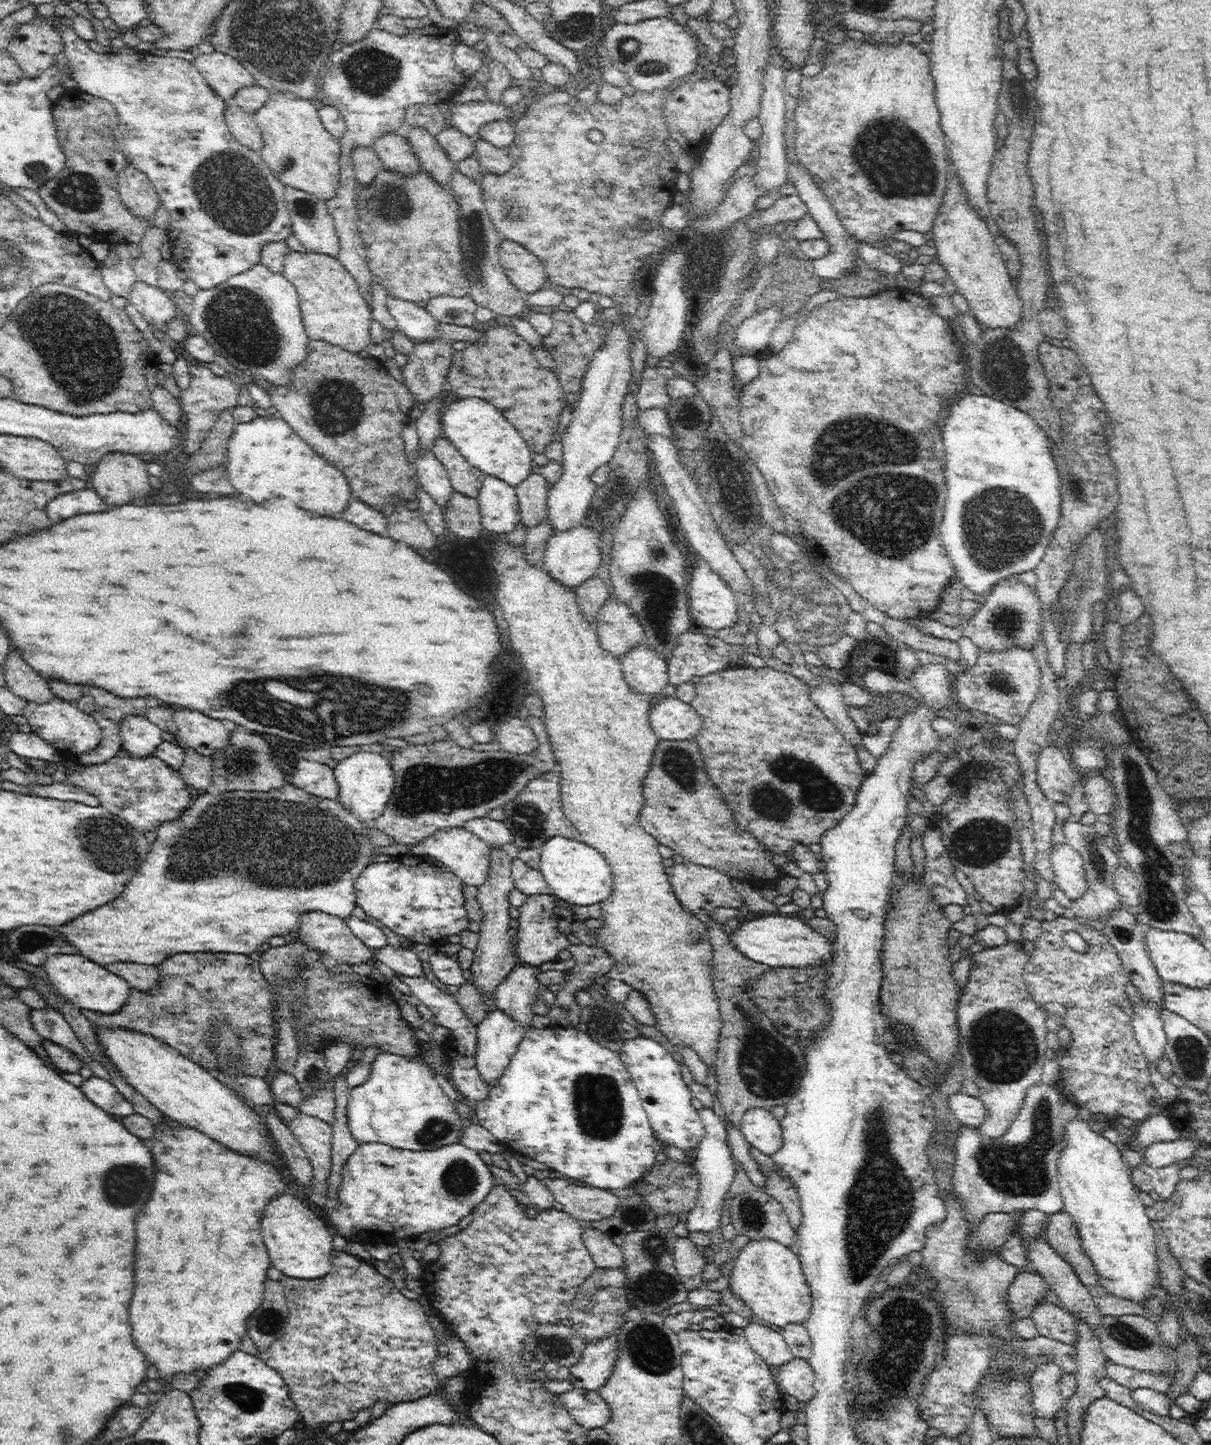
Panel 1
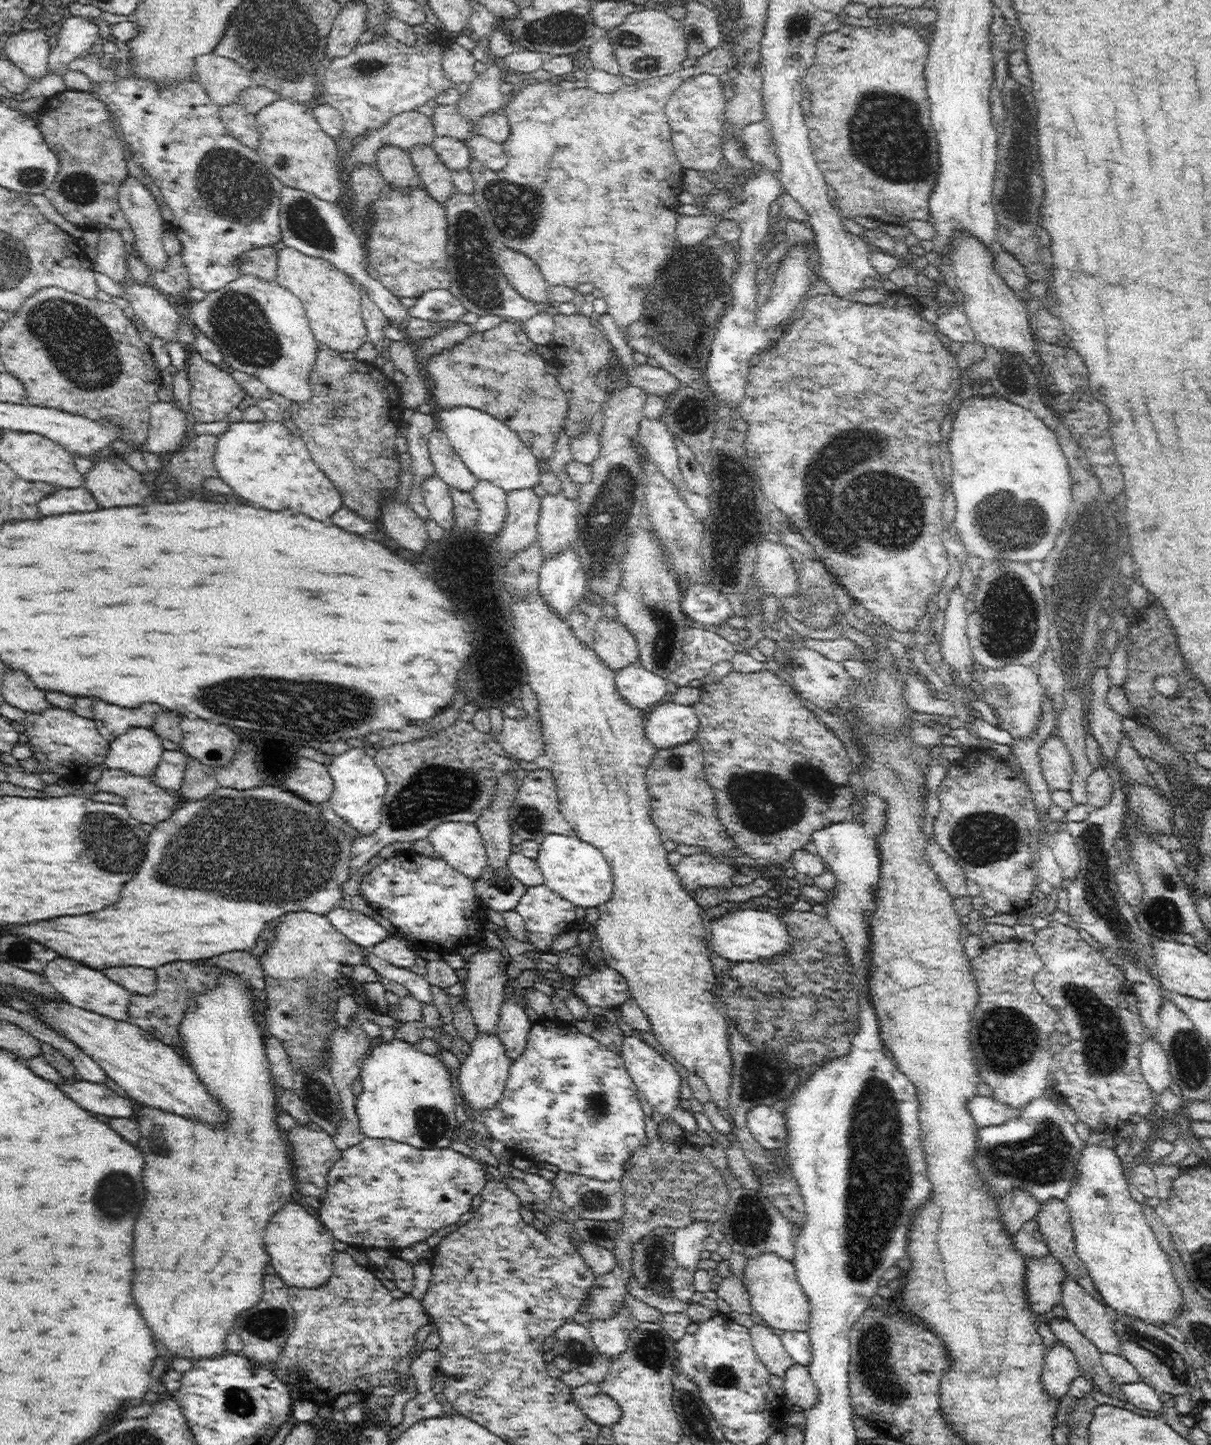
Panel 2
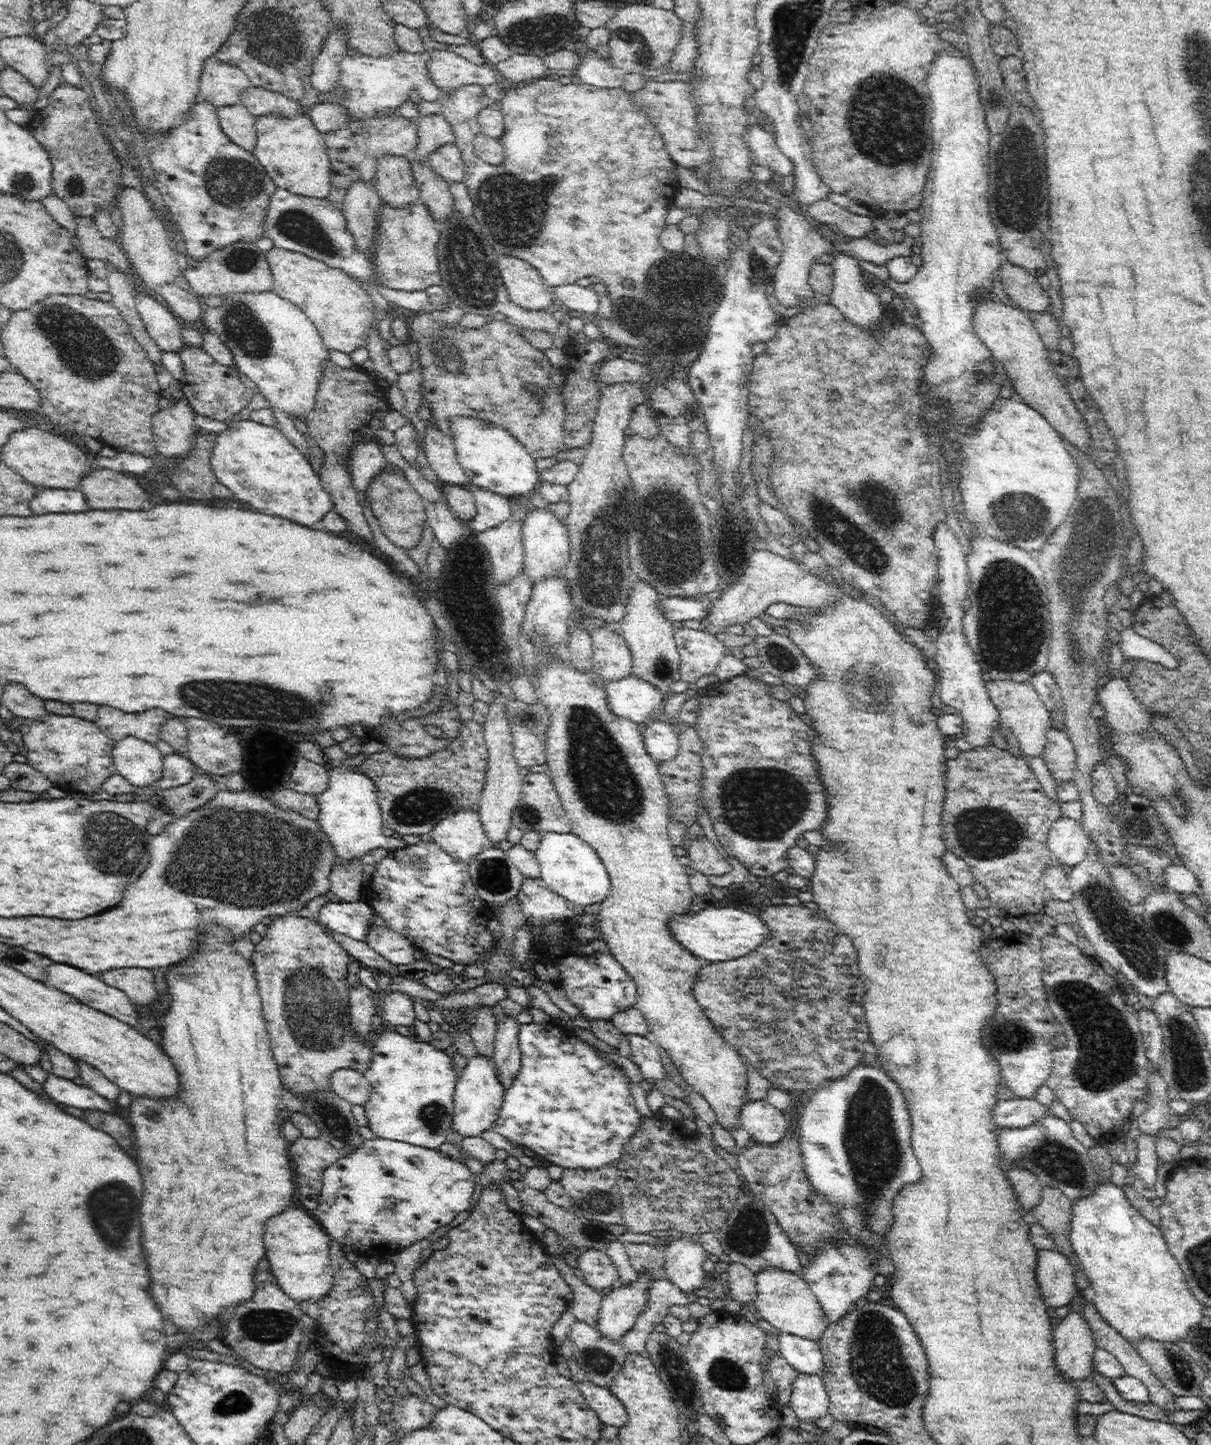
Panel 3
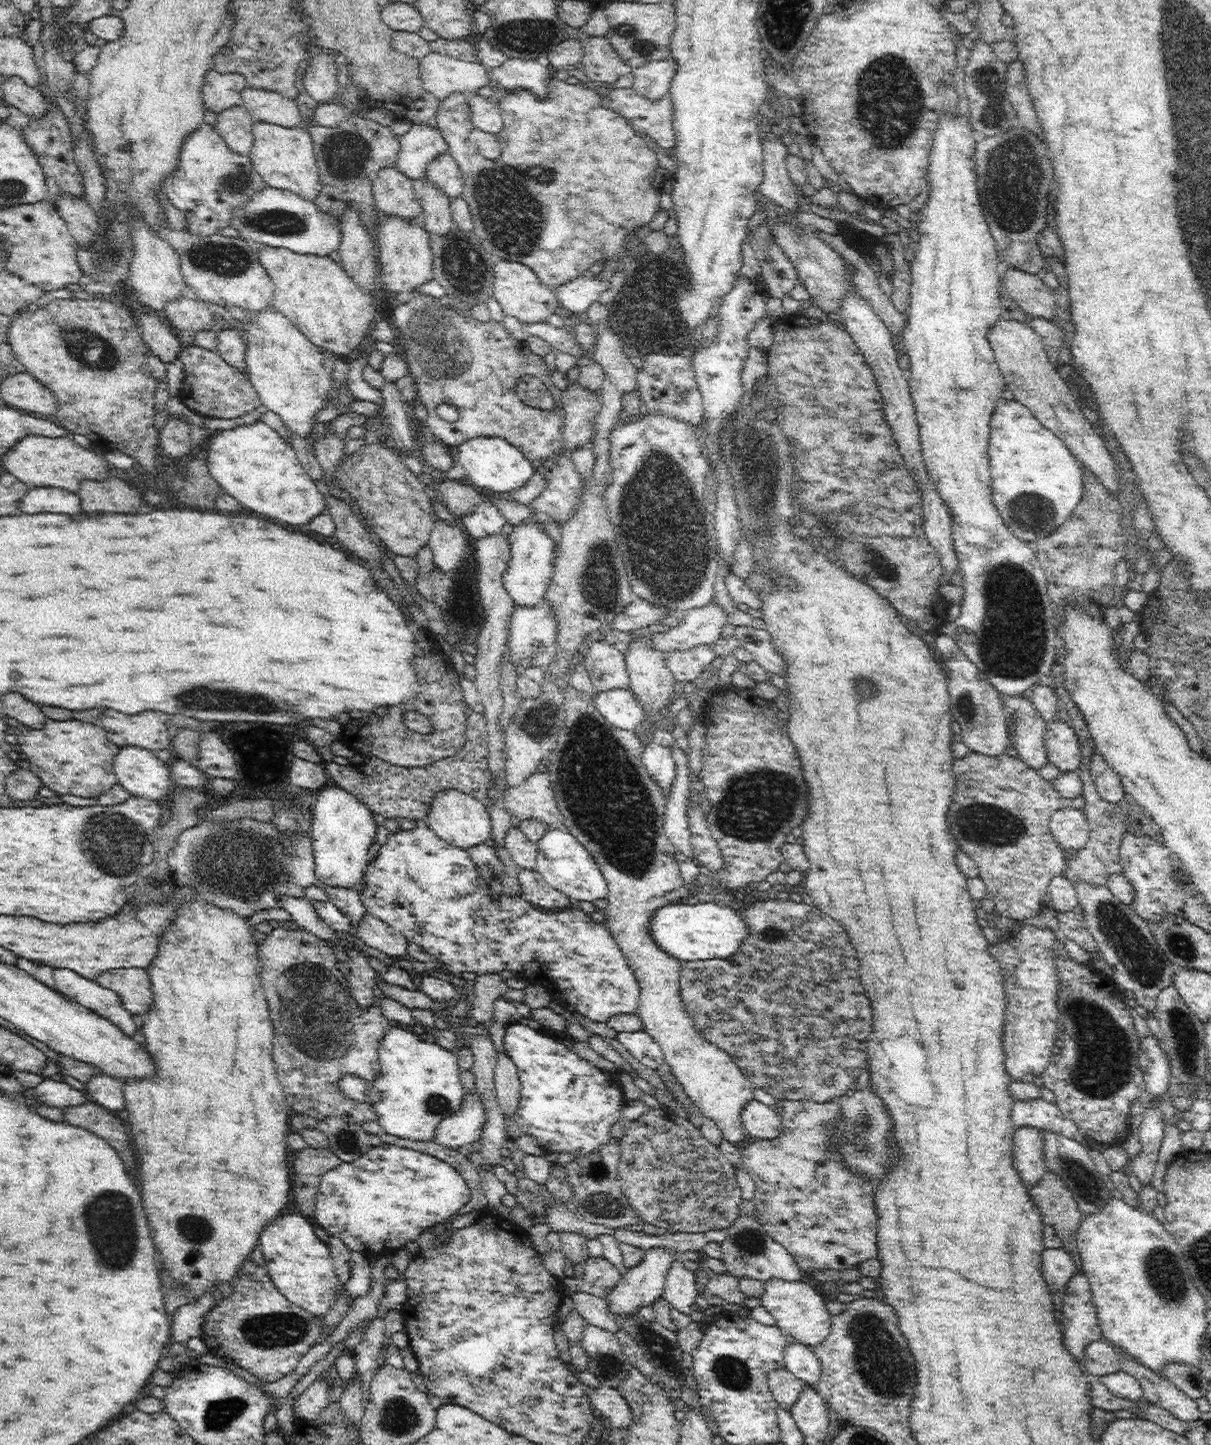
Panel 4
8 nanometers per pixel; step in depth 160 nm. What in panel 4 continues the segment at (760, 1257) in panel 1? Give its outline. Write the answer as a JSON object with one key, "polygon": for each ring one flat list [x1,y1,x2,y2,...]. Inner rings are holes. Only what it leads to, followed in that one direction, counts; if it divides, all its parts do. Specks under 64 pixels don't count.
{"polygon":[[774,1279,765,1282,766,1292,762,1296,762,1305,776,1320,776,1326,786,1334,794,1336,800,1344,807,1347,821,1345,831,1331,832,1315,826,1309,825,1298,812,1286,802,1281,782,1282]]}

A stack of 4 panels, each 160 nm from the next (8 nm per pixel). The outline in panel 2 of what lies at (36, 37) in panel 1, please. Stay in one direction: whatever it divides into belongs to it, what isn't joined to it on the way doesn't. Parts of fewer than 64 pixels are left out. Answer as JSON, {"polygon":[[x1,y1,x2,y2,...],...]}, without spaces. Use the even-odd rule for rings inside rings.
{"polygon":[[49,28,20,31,5,39,3,55,24,75,38,81,49,70]]}

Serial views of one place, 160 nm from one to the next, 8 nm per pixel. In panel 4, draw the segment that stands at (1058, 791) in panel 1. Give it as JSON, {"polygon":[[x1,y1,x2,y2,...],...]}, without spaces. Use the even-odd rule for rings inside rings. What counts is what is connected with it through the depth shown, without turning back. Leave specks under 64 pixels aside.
{"polygon":[[1064,721,1047,723,1045,745,1048,758,1061,772,1078,770,1083,761,1083,747,1076,729]]}

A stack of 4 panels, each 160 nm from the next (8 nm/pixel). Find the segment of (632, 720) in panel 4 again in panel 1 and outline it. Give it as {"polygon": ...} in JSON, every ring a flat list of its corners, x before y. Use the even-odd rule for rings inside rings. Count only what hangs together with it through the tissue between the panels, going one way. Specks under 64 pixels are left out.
{"polygon":[[644,644,637,649,631,650,619,663,620,671,622,671,622,679,626,682,628,688,636,694,640,693,640,695,653,698,669,686,666,661,662,657,658,657,656,653,646,649,646,645]]}

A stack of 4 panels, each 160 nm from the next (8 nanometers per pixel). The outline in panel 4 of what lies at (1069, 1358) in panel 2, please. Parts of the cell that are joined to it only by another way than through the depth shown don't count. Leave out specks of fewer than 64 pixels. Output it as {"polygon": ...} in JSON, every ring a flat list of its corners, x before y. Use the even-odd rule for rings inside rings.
{"polygon":[[1076,1270,1076,1272,1070,1276,1068,1284,1064,1286,1062,1291,1065,1293,1062,1312,1065,1316,1063,1330,1067,1340,1066,1346,1078,1360,1083,1360,1084,1346,1086,1346,1086,1342,1092,1342,1092,1340,1098,1340,1101,1338,1089,1278,1085,1273]]}

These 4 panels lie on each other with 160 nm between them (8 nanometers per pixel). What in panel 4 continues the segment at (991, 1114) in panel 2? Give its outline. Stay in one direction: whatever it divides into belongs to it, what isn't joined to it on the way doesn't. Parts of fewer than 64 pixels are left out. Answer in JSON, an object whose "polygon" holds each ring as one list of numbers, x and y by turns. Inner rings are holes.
{"polygon":[[1042,1097,1019,1101,1013,1106,1012,1117,1015,1127,1029,1124,1041,1128,1045,1133,1058,1133,1066,1138,1087,1143,1086,1138,1078,1131,1074,1122,1063,1115,1057,1102,1048,1102]]}

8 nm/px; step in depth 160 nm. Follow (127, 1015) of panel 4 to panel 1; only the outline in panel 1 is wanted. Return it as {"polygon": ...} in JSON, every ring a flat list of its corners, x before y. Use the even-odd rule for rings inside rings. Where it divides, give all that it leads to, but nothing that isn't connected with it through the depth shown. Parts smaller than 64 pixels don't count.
{"polygon":[[80,954,49,956,42,968,46,971,53,987,84,1011,106,1015,117,1014,130,998,132,988,127,982,106,972,98,964,82,958]]}

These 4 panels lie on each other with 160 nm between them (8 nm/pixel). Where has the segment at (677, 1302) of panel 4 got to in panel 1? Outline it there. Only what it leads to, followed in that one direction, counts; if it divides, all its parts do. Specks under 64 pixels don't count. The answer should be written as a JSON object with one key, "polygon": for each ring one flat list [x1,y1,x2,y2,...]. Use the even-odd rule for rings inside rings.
{"polygon":[[710,1109,699,1110,702,1121,704,1121,706,1136,699,1144,697,1159,692,1162,697,1168,701,1178,701,1201,697,1207,694,1207,684,1219,688,1239,696,1233,710,1233,712,1230,719,1228,721,1205,723,1197,727,1194,730,1184,735,1175,735,1164,729,1148,726,1146,726,1129,723,1121,718,1115]]}

